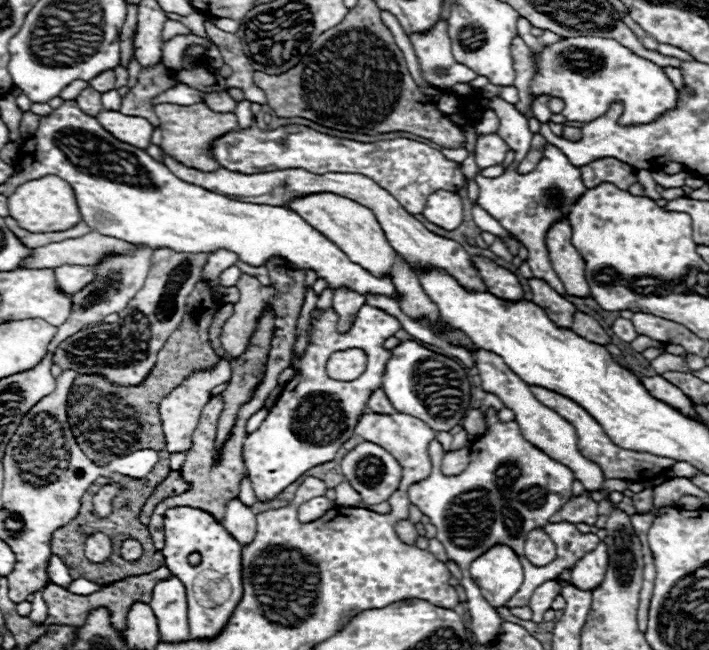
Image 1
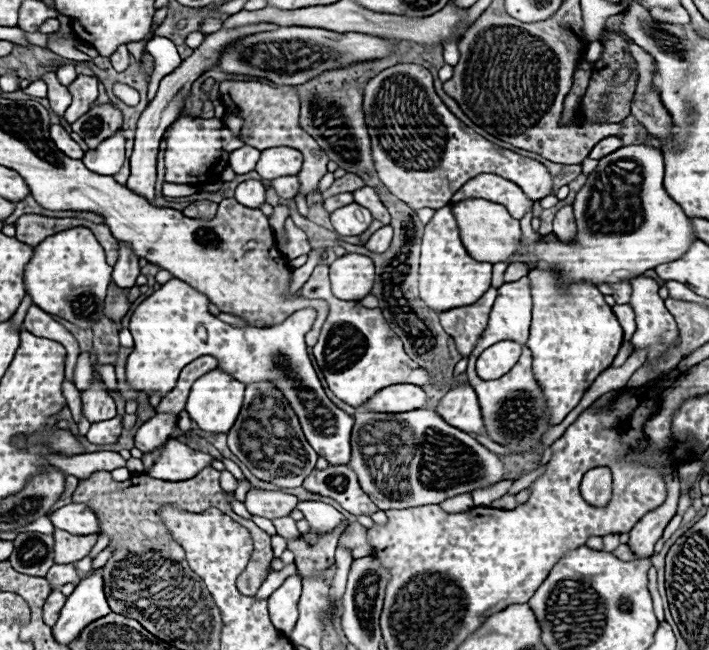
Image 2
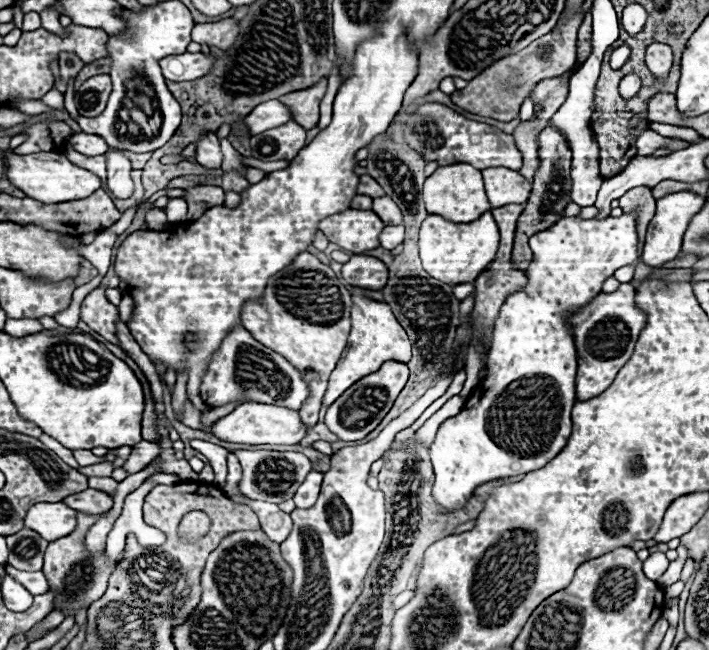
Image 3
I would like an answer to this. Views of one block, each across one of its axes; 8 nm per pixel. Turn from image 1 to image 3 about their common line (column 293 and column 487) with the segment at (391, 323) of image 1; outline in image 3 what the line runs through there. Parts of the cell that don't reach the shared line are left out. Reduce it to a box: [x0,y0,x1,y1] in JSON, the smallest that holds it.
[430,214,638,512]

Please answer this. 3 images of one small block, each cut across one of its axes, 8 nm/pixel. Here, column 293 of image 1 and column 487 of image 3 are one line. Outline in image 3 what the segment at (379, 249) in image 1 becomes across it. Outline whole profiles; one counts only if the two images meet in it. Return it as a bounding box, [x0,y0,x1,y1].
[422,164,490,224]

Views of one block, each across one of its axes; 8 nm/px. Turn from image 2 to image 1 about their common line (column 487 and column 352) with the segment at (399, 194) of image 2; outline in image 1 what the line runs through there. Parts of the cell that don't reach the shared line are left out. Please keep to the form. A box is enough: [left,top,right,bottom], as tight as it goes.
[214,124,466,214]

